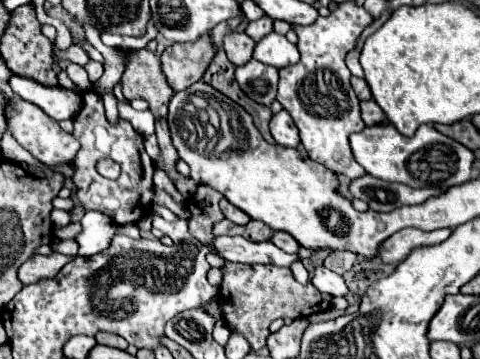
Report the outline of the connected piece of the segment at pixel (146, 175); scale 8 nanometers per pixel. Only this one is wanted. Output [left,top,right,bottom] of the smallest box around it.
[72,91,154,225]

